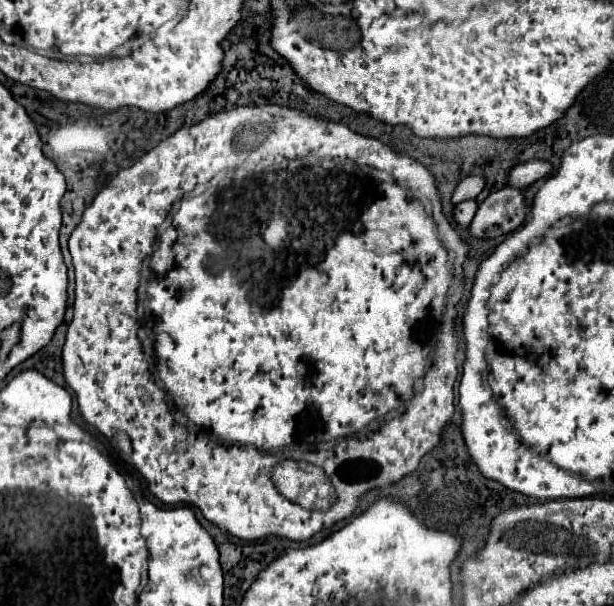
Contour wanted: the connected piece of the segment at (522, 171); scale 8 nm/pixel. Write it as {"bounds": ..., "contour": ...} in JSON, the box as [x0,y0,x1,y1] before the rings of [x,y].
{"bounds":[507,160,551,190],"contour":[[[529,160],[529,162],[523,162],[523,164],[517,164],[509,176],[507,176],[507,186],[513,186],[513,188],[519,188],[519,190],[525,190],[529,188],[533,182],[537,182],[539,178],[547,176],[551,172],[551,164],[549,162],[543,162],[543,160]]]}

